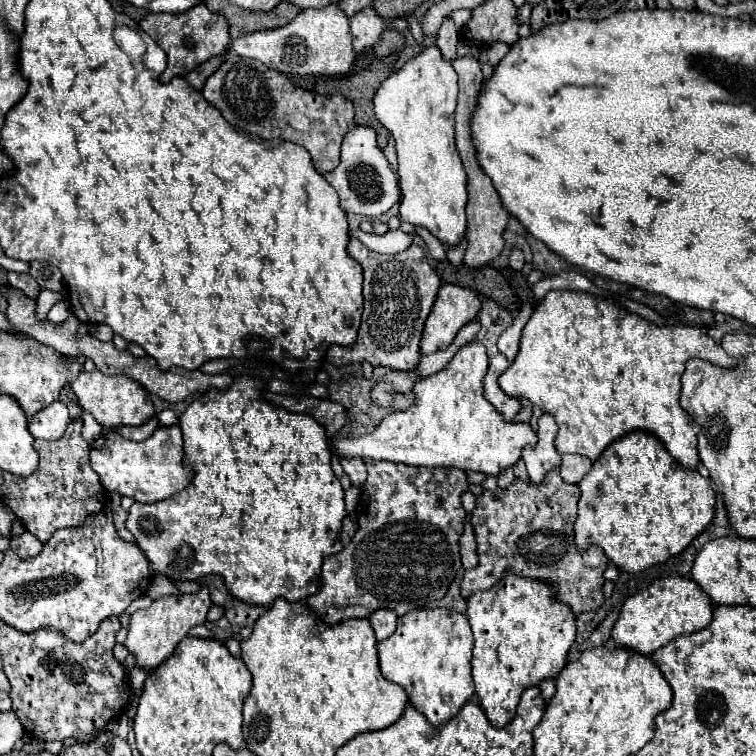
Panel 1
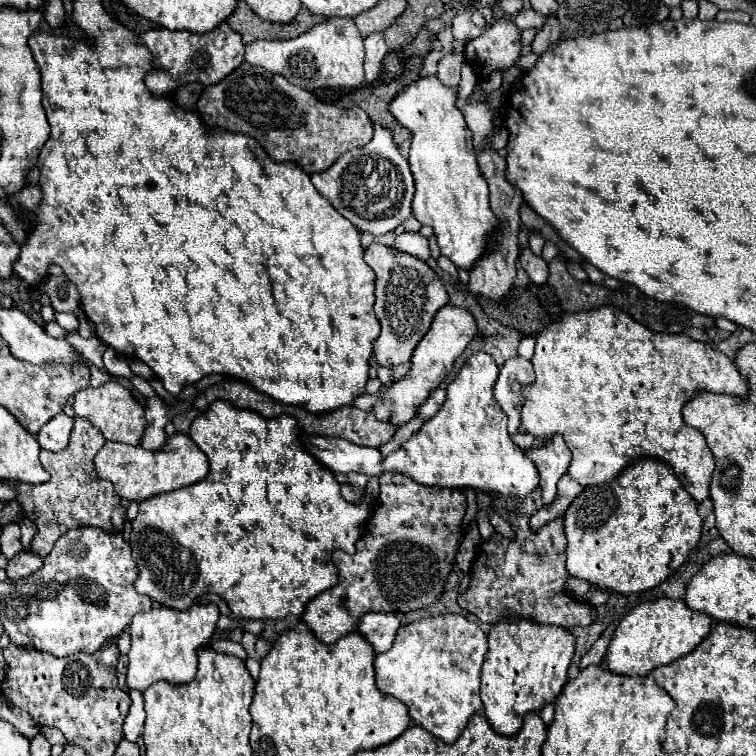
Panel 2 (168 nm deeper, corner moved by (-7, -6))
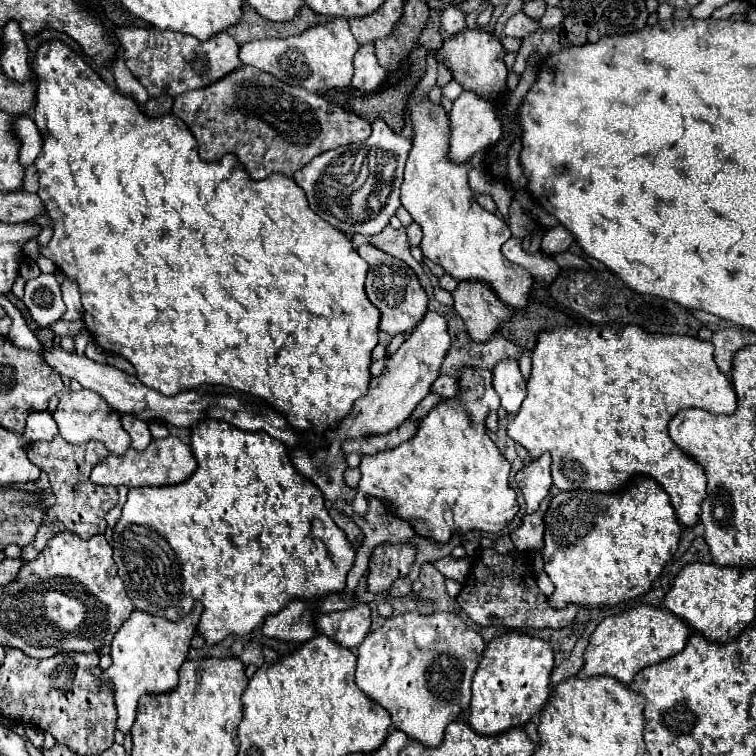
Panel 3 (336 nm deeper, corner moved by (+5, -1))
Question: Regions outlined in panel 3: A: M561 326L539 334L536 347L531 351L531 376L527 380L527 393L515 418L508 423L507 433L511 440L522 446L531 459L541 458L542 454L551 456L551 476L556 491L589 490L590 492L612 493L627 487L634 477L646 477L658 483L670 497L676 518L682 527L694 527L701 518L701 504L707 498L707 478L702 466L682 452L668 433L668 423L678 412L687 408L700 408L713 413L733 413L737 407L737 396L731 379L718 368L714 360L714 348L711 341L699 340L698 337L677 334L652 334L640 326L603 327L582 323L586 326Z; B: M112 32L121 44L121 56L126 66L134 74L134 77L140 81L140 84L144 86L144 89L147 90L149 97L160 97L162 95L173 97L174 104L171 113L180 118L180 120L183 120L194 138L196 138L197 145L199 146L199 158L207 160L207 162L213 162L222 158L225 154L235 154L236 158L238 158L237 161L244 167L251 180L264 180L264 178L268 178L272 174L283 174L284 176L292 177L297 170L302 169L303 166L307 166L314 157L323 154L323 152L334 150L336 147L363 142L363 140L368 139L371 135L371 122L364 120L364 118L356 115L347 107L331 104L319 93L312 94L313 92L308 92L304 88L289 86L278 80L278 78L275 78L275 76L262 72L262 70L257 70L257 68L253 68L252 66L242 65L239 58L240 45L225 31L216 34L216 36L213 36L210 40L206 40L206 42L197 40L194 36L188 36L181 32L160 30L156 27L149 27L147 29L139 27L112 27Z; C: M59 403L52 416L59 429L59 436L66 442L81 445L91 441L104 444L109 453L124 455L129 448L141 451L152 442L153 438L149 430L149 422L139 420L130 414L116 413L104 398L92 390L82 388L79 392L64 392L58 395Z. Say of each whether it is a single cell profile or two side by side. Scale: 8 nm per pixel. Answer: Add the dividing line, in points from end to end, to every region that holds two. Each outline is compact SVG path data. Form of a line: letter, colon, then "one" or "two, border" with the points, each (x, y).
A: one
B: two, border (242, 66), (237, 67), (208, 85), (188, 89), (173, 97)
C: two, border (121, 415), (119, 419), (121, 426), (129, 436), (129, 447)

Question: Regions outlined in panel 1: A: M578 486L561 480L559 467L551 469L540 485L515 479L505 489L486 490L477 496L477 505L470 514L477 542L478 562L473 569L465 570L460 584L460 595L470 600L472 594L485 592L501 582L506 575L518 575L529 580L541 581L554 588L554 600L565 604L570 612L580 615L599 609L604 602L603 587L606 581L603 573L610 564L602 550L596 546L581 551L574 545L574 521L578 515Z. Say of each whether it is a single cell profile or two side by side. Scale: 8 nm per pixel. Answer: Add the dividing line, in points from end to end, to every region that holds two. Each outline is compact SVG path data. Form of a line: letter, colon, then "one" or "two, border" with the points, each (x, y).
A: one

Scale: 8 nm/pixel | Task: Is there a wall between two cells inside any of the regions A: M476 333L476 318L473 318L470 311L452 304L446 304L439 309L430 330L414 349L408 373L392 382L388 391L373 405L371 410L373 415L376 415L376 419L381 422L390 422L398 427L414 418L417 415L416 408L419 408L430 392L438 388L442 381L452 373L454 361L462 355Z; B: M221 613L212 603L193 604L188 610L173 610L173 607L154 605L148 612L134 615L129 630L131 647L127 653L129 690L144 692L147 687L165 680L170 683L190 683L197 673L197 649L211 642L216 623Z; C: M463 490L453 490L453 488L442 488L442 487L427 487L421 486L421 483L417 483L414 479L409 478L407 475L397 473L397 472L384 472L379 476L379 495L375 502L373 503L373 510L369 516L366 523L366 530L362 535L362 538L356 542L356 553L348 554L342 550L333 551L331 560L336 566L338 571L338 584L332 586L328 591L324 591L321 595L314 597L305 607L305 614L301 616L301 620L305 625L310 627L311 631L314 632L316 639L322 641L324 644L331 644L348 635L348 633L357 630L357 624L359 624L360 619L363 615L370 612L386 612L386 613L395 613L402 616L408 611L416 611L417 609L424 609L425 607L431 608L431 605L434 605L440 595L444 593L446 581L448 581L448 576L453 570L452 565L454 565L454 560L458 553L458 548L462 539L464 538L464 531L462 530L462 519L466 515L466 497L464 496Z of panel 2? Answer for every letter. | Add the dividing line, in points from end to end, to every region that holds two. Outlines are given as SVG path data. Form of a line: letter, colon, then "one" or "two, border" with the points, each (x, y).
A: one
B: one
C: one

